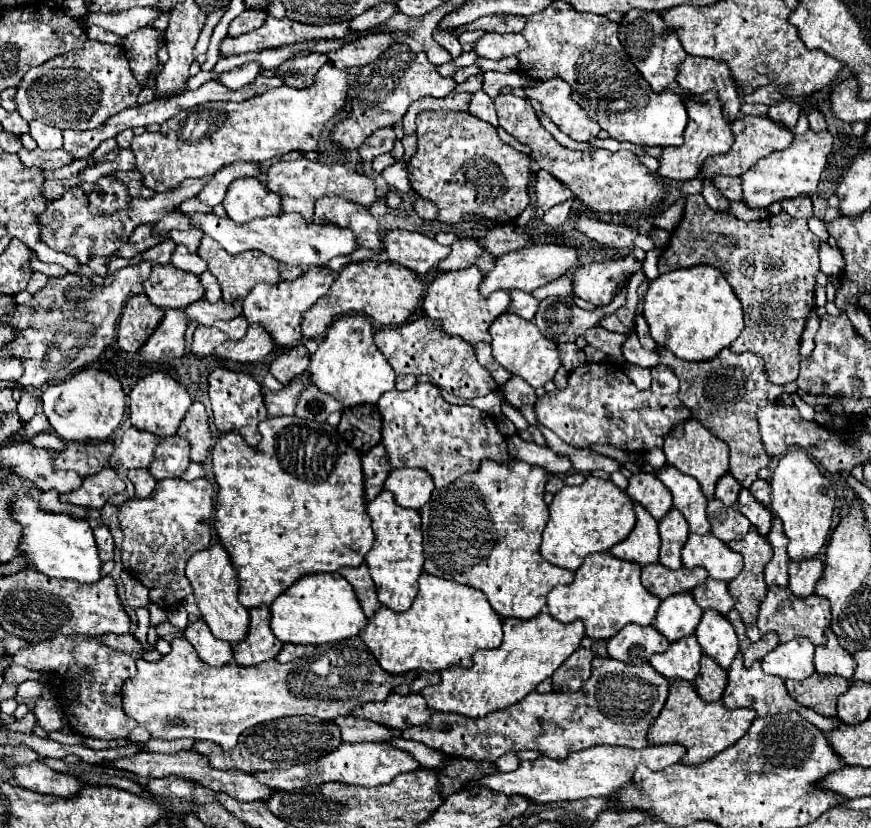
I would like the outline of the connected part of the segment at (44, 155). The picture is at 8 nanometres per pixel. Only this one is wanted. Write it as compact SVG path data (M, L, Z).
M40 148L20 150L18 156L20 156L20 162L24 162L24 166L28 166L28 168L36 166L40 170L54 170L54 168L62 168L62 166L72 162L72 156L68 152L64 152L62 148L60 150L50 150L50 152L44 152Z

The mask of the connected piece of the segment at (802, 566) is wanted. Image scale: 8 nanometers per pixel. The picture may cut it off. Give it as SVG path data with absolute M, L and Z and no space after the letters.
M818 558L790 562L790 566L788 566L788 574L790 574L788 590L798 598L810 596L814 592L814 584L818 582L822 570L824 570L824 564Z

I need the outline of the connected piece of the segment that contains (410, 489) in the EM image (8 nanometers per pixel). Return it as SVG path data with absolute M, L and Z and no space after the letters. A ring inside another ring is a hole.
M396 468L388 474L384 490L394 494L398 506L420 510L428 502L434 490L434 482L420 468Z

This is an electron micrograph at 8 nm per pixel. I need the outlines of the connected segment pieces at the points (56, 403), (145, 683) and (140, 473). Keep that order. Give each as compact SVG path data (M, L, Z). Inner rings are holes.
M84 368L62 384L48 386L42 394L42 408L52 424L54 432L66 442L90 442L108 440L124 418L126 396L120 382L108 372L96 368Z
M176 636L170 646L170 654L158 662L136 660L138 674L122 684L122 710L144 726L152 738L174 740L186 736L214 742L222 750L232 750L240 732L260 722L286 716L336 720L338 716L348 716L354 706L388 698L394 686L410 684L416 678L416 672L390 674L382 670L358 636L330 646L318 646L312 656L288 664L280 664L278 660L268 660L258 666L230 662L222 668L200 662L194 646L184 636ZM312 660L328 660L326 670L314 670ZM298 684L302 684L300 692Z
M140 468L140 470L130 470L126 476L128 476L128 480L134 484L134 488L136 488L136 498L148 498L150 492L154 490L154 486L156 486L156 480L154 480L154 478L150 476L150 472L144 470L144 468Z

